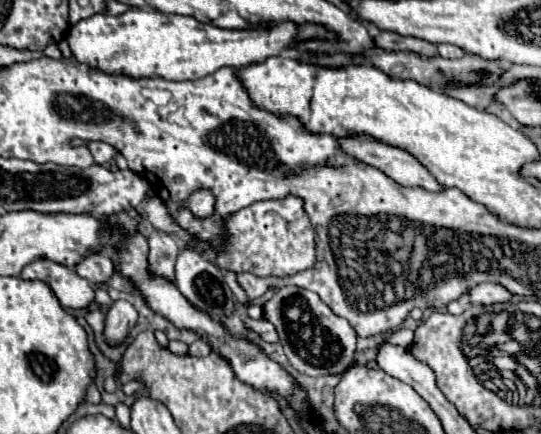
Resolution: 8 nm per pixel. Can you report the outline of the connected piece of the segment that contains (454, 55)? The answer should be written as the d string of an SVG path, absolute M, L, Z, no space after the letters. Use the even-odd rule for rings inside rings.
M448 43L438 45L438 53L440 53L444 59L458 59L458 57L464 57L464 55L466 55L462 49L458 49L456 45L448 45Z

